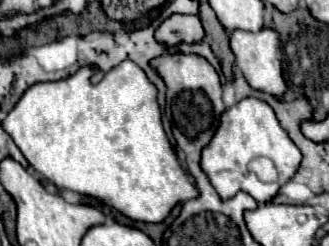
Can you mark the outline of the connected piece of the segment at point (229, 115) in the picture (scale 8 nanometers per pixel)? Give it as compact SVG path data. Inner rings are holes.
M245 98L235 106L227 108L221 114L219 130L215 132L213 140L209 142L207 148L203 148L201 154L201 168L221 198L233 198L237 192L243 190L251 194L257 202L271 202L271 198L279 194L281 186L293 178L295 170L299 168L299 162L301 162L299 148L279 126L279 120L275 118L271 106L257 98ZM259 156L269 158L273 162L277 170L275 182L259 182L257 176L249 170L249 162Z

